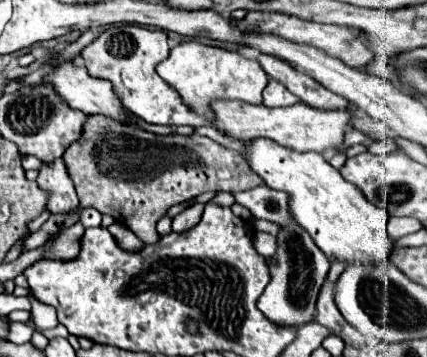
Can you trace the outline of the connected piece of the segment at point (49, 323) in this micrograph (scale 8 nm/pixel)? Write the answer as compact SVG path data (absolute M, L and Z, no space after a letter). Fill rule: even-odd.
M31 291L27 293L27 299L31 301L31 315L33 315L35 329L45 331L45 329L51 329L51 327L55 327L59 323L57 321L57 315L55 315L55 309L39 303Z

